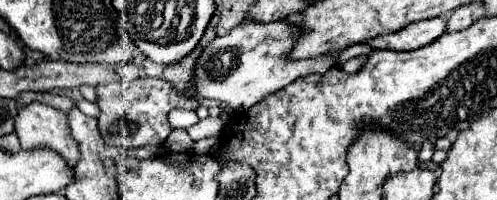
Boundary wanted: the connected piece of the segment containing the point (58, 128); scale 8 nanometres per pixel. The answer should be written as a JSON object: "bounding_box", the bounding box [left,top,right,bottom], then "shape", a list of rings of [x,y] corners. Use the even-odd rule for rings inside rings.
{"bounding_box":[16,102,80,168],"shape":[[[32,102],[18,110],[16,116],[16,134],[20,138],[22,150],[50,148],[58,152],[70,168],[80,160],[80,150],[76,140],[68,132],[68,122],[62,110]]]}

